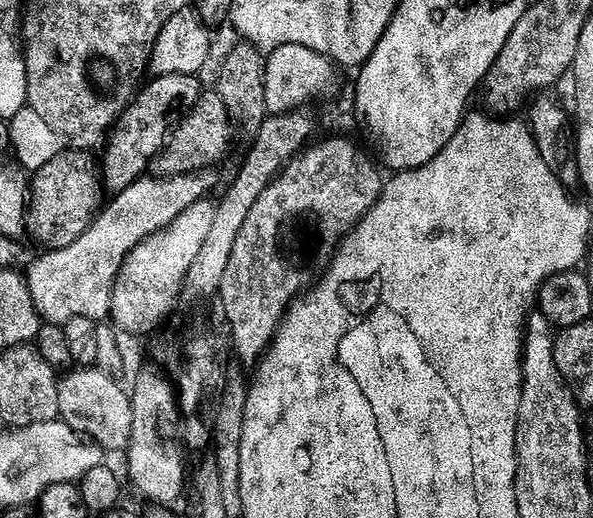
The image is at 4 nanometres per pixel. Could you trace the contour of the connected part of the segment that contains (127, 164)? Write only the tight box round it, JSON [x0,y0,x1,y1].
[100,75,203,195]

